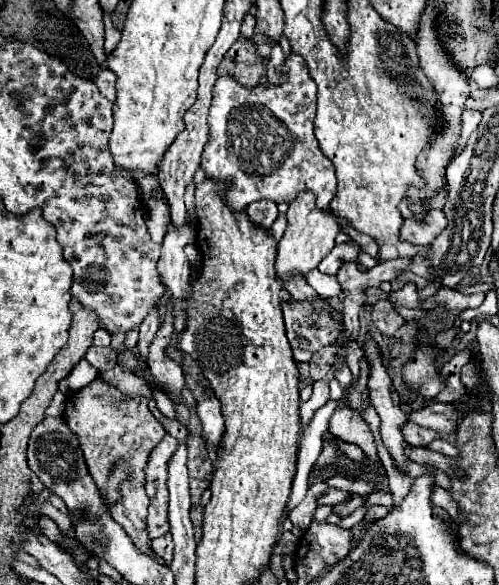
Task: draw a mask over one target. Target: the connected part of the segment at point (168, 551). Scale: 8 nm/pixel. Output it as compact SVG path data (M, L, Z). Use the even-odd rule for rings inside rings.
M166 533L164 537L158 537L152 541L152 549L158 557L162 557L166 561L166 565L172 563L172 549L174 549L174 543L172 543L172 535Z

